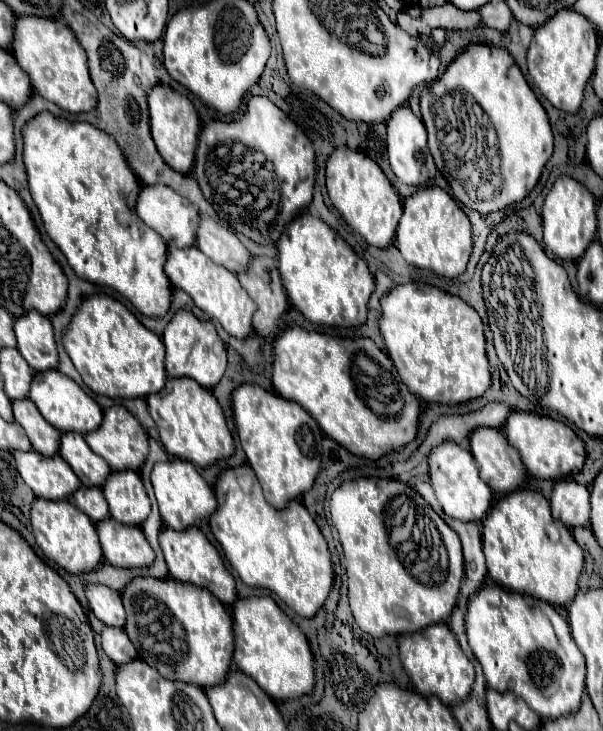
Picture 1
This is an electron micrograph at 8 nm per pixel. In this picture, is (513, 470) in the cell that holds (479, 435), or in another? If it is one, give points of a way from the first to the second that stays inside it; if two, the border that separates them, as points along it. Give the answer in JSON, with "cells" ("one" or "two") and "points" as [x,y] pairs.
{"cells":"one","points":[[501,451]]}

